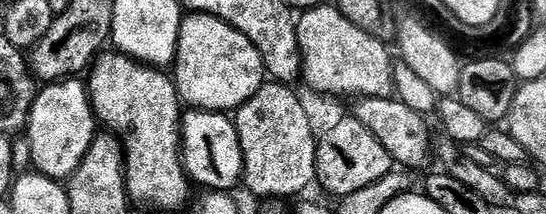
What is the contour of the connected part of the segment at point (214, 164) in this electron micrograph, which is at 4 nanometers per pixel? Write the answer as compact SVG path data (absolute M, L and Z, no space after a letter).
M189 110L181 118L183 163L190 181L202 184L205 190L228 193L242 183L245 174L245 155L236 123L228 115L204 110Z

